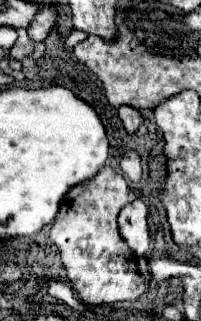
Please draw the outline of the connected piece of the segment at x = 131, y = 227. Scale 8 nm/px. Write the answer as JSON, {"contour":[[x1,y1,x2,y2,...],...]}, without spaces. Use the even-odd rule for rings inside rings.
{"contour":[[140,199,124,206,118,216,120,234,136,256,146,256,150,248,150,231,148,226,148,207]]}

